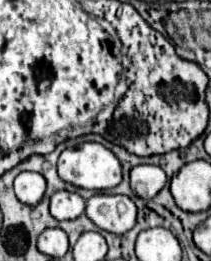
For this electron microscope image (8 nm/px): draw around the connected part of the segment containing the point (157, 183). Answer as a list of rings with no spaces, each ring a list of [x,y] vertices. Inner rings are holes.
[[[139,164],[131,170],[131,190],[139,198],[153,198],[167,182],[165,172],[159,166]]]

